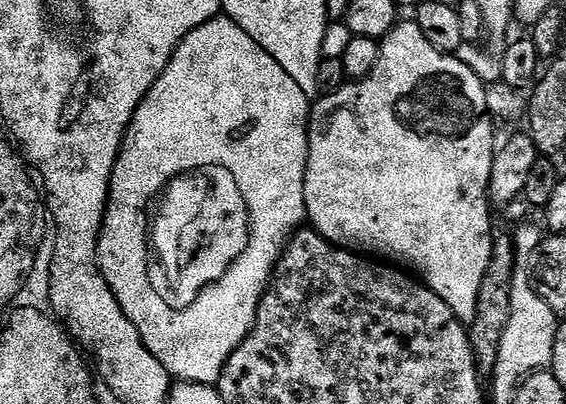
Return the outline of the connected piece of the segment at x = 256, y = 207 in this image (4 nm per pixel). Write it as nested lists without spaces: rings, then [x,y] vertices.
[[[216,17],[205,25],[193,29],[179,43],[165,73],[157,77],[153,89],[141,101],[111,174],[111,191],[107,195],[107,208],[103,214],[103,227],[99,230],[99,272],[109,285],[117,305],[133,321],[141,341],[161,361],[167,374],[185,383],[218,384],[232,353],[245,341],[255,323],[255,314],[263,293],[271,281],[271,275],[279,264],[279,256],[287,246],[287,240],[304,226],[307,219],[305,205],[305,169],[307,168],[307,126],[311,123],[309,96],[237,25],[232,19]]]

